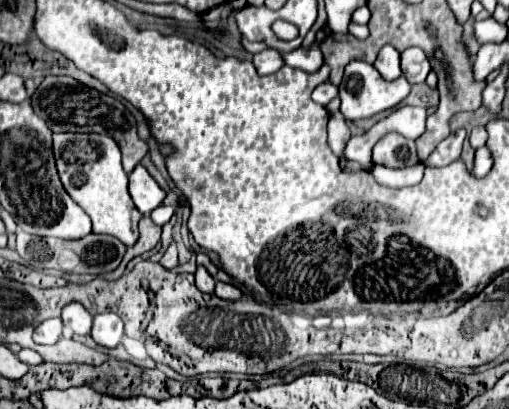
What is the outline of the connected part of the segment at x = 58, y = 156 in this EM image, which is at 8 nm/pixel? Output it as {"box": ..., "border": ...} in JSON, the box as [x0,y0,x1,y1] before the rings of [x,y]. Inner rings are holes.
{"box":[53,134,141,246],"border":[[[53,134],[53,154],[67,194],[89,214],[93,232],[115,236],[125,246],[133,246],[139,238],[137,222],[141,220],[141,212],[127,192],[127,174],[121,166],[117,142],[107,134]]]}

